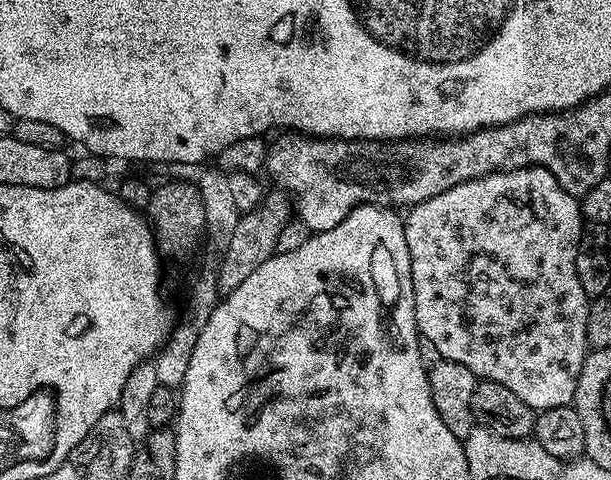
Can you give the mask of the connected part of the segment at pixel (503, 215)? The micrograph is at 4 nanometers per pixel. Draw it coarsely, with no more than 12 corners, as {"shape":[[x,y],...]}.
{"shape":[[539,165],[404,214],[418,334],[573,405],[580,200]]}

